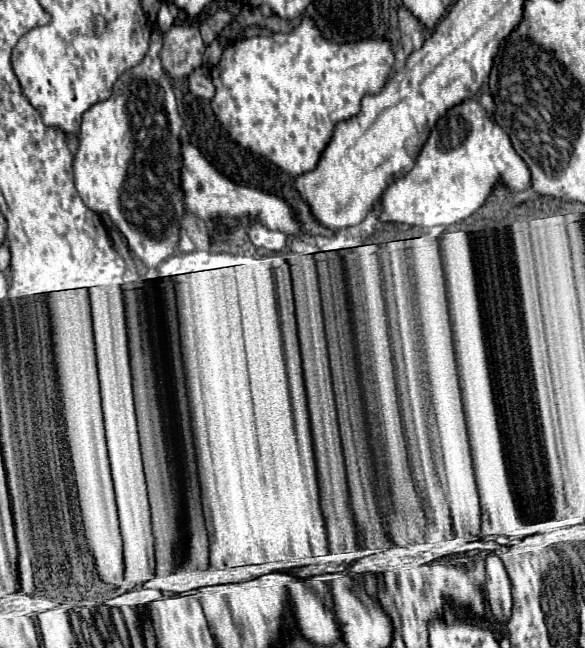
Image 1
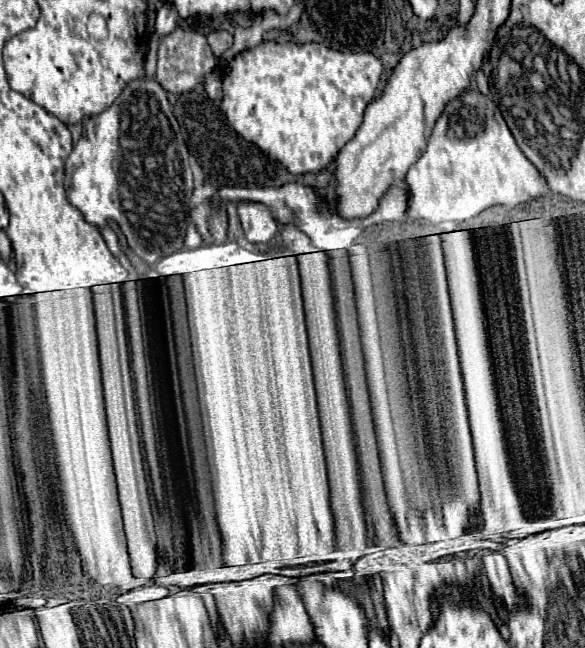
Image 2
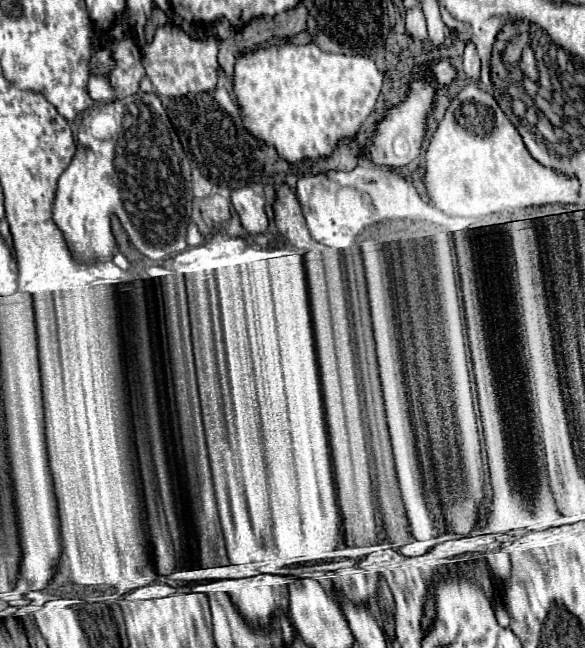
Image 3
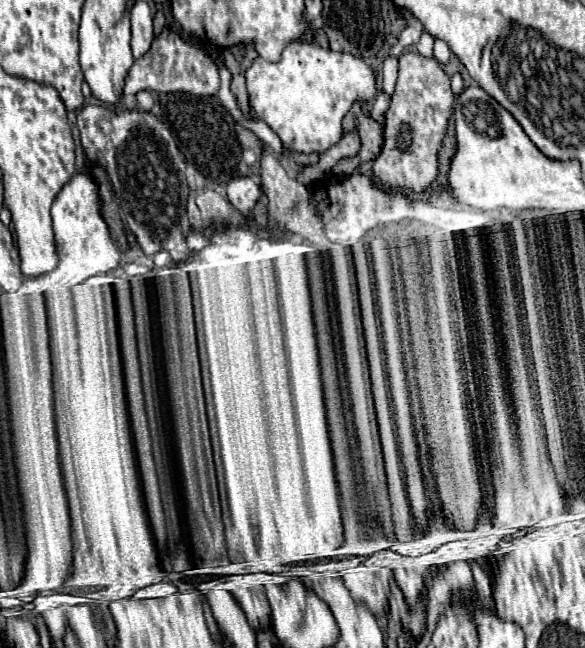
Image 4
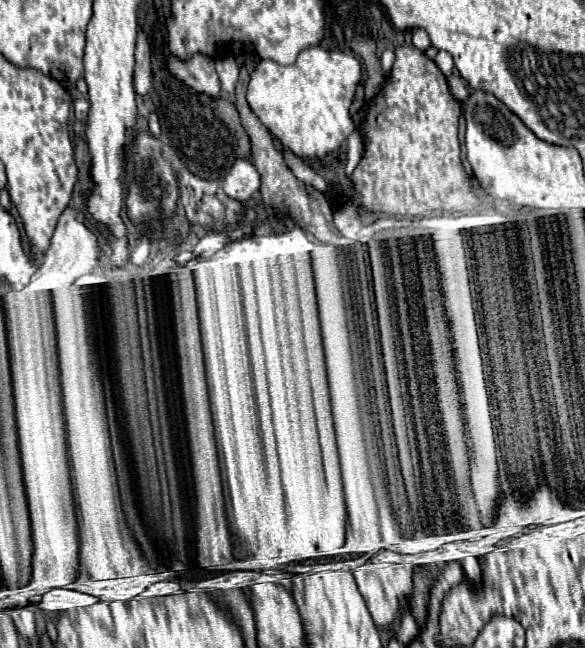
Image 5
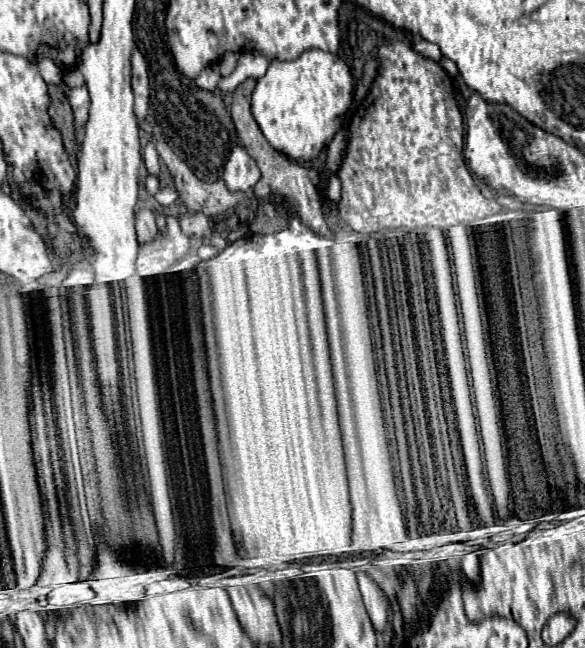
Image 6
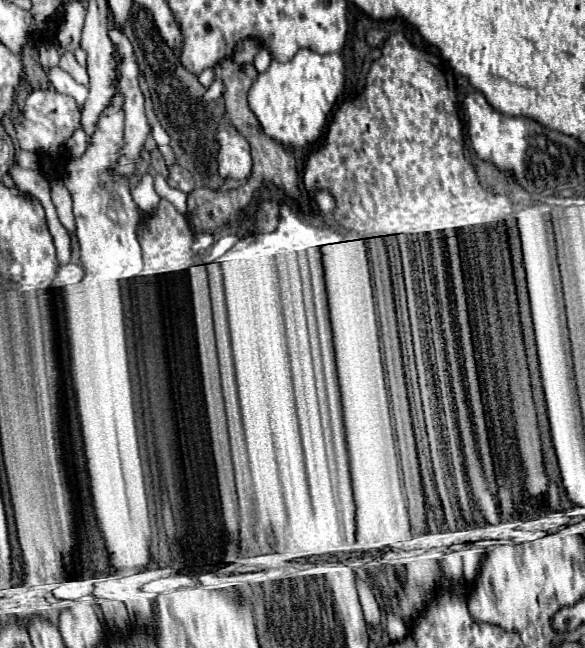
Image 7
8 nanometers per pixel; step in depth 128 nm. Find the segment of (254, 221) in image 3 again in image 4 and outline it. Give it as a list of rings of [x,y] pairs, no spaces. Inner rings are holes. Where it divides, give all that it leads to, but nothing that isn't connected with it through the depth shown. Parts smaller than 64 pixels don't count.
[[[238,176],[228,182],[228,200],[242,214],[248,214],[258,202],[258,198],[260,186],[250,176]]]

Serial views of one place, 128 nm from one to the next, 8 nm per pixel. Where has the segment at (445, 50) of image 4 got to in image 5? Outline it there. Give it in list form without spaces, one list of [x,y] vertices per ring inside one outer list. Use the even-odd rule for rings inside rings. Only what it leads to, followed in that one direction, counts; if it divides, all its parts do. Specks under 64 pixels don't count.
[[[438,52],[438,56],[434,58],[434,62],[438,64],[438,68],[444,72],[444,76],[450,76],[452,74],[452,68],[454,68],[454,60],[448,52]]]

